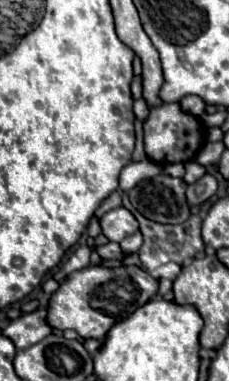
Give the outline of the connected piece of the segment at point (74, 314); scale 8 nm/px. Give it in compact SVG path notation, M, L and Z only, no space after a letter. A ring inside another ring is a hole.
M122 265L122 275L114 275L106 267L86 267L68 275L68 281L60 285L50 297L48 323L56 329L74 329L84 339L104 341L108 329L126 319L132 311L148 303L158 291L158 281L136 265Z

